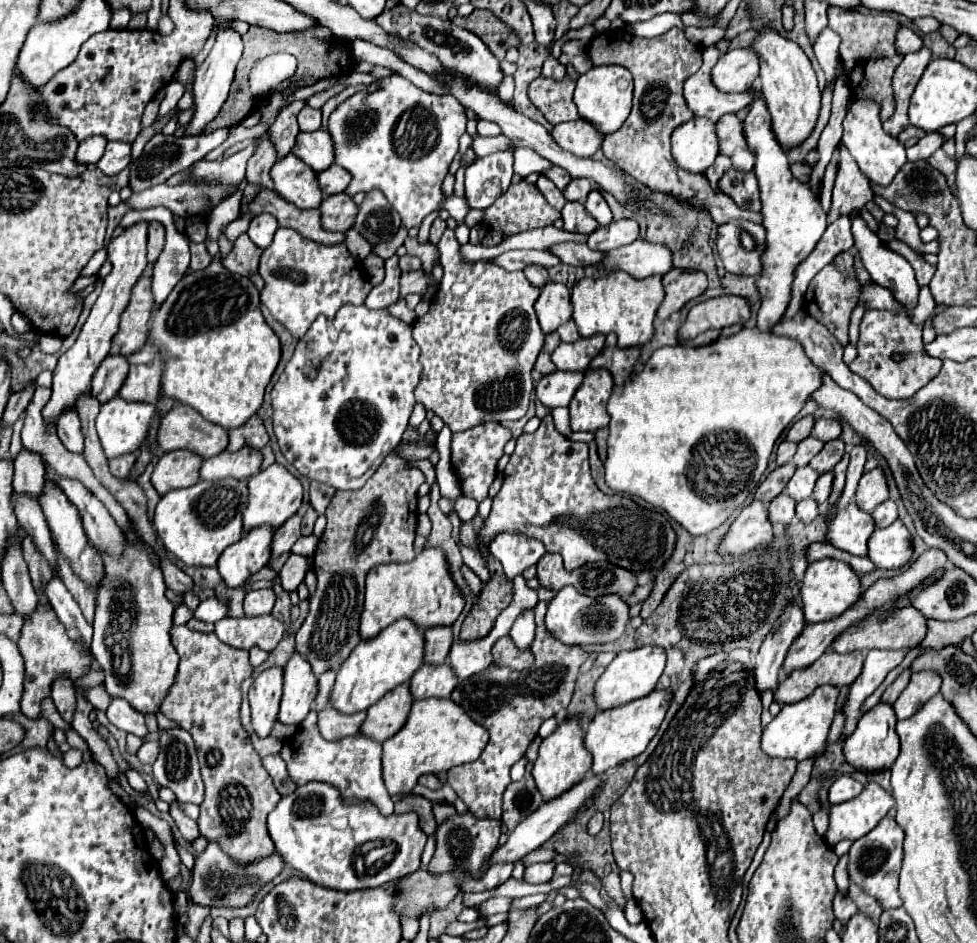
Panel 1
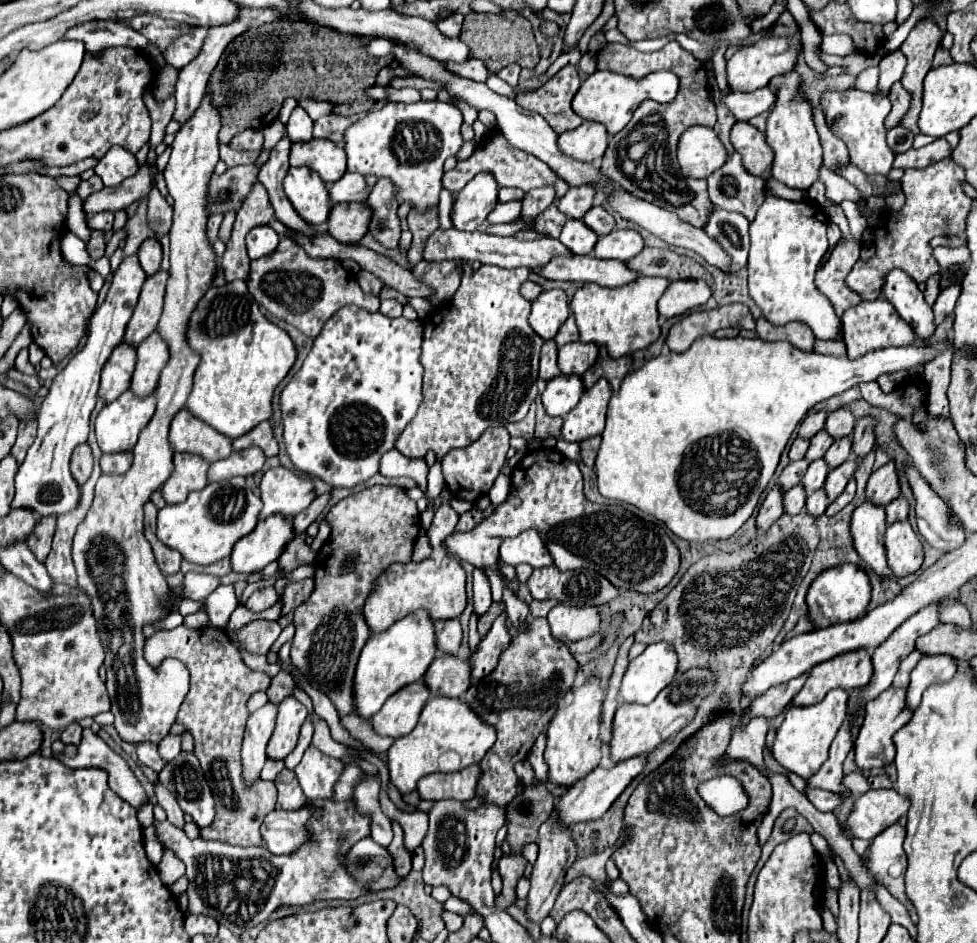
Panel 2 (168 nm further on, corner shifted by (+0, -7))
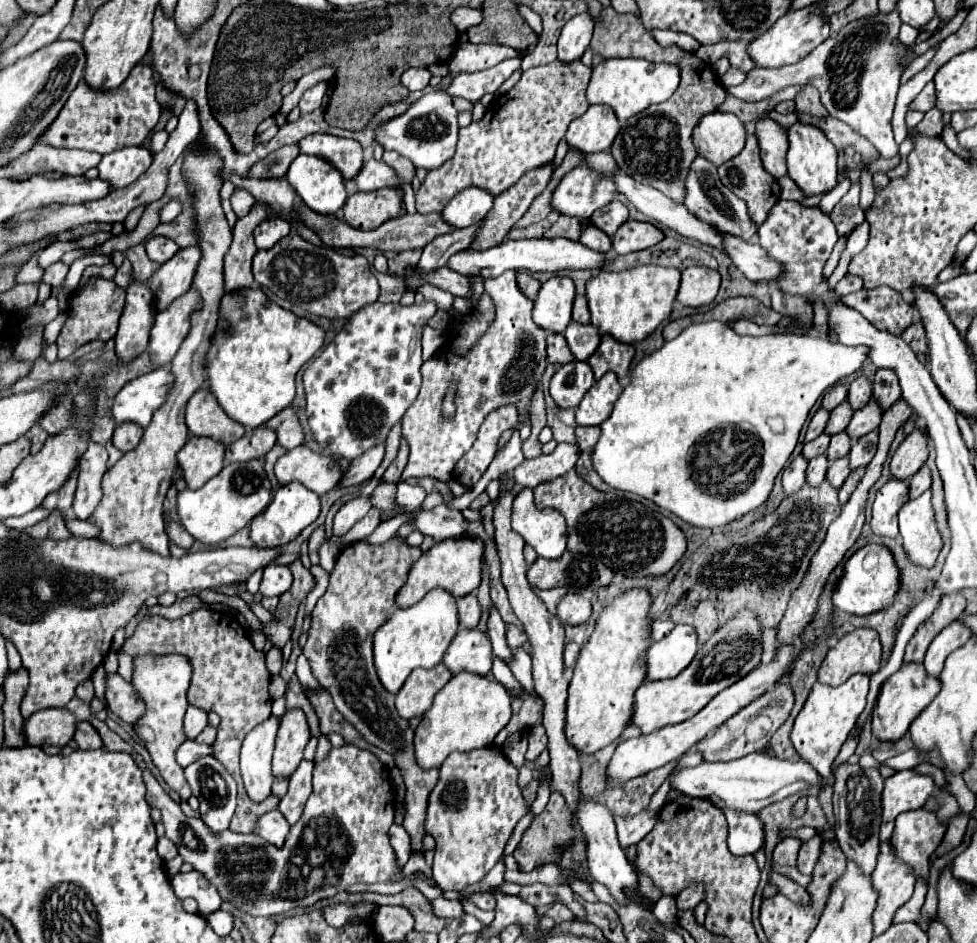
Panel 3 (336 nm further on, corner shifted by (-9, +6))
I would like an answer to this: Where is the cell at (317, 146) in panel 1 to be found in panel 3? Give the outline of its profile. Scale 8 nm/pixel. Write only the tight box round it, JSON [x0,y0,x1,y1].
[297,133,363,179]

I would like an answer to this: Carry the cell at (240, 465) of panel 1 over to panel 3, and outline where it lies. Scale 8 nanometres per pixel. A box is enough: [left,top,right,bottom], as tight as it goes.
[225,427,275,463]

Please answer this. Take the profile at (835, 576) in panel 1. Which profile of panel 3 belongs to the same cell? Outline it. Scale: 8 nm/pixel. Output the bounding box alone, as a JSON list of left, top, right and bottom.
[831,543,899,615]

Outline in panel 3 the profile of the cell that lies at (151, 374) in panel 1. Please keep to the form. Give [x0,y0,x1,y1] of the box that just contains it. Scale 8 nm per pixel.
[147,289,199,365]

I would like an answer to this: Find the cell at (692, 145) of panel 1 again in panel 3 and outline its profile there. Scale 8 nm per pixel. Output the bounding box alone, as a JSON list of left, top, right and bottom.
[693,111,745,167]

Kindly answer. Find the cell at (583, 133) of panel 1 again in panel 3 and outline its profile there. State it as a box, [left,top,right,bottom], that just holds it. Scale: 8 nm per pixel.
[565,105,619,153]

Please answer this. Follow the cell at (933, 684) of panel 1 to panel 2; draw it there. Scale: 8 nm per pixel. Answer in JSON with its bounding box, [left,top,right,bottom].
[908,654,958,710]

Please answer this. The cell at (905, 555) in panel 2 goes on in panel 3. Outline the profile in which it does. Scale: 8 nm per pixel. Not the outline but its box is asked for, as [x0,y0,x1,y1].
[899,491,943,567]

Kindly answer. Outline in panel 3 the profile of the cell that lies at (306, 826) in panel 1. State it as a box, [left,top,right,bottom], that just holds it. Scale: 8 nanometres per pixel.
[255,809,289,845]

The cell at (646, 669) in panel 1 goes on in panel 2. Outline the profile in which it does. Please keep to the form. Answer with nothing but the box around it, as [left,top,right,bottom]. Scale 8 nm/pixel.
[620,642,678,704]

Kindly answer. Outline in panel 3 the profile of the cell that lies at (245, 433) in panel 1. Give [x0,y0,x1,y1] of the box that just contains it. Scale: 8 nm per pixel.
[265,407,303,449]

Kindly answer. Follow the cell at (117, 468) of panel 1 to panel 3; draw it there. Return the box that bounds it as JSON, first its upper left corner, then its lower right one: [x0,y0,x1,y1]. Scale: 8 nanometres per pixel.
[113,423,143,453]

